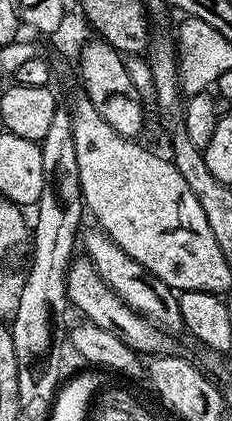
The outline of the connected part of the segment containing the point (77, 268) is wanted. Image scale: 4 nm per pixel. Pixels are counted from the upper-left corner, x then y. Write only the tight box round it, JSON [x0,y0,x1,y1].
[66,257,175,357]

